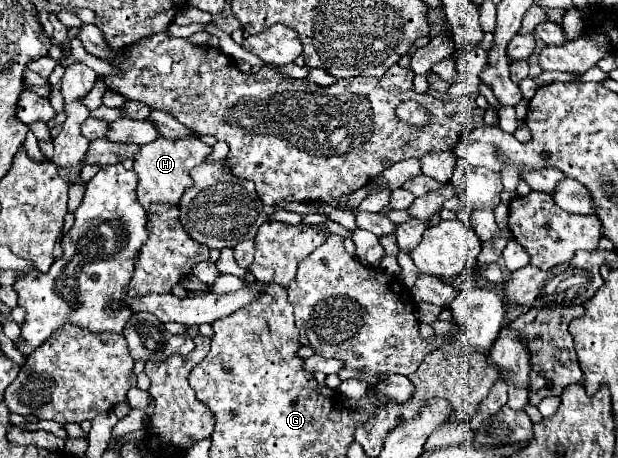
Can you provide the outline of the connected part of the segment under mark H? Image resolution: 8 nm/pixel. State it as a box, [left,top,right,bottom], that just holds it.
[135,136,211,210]

